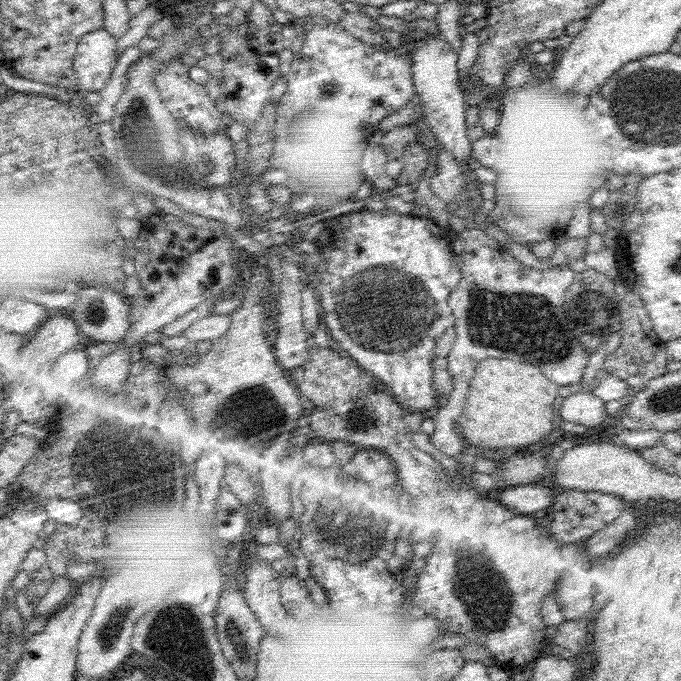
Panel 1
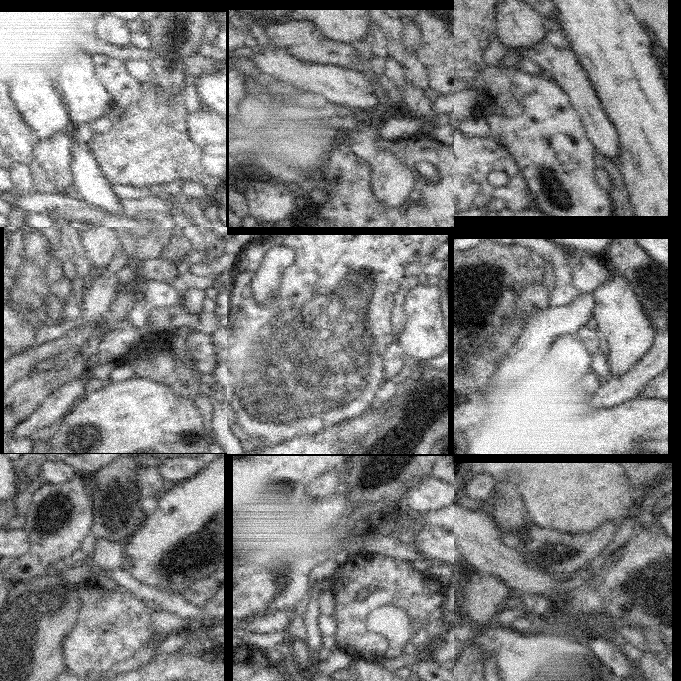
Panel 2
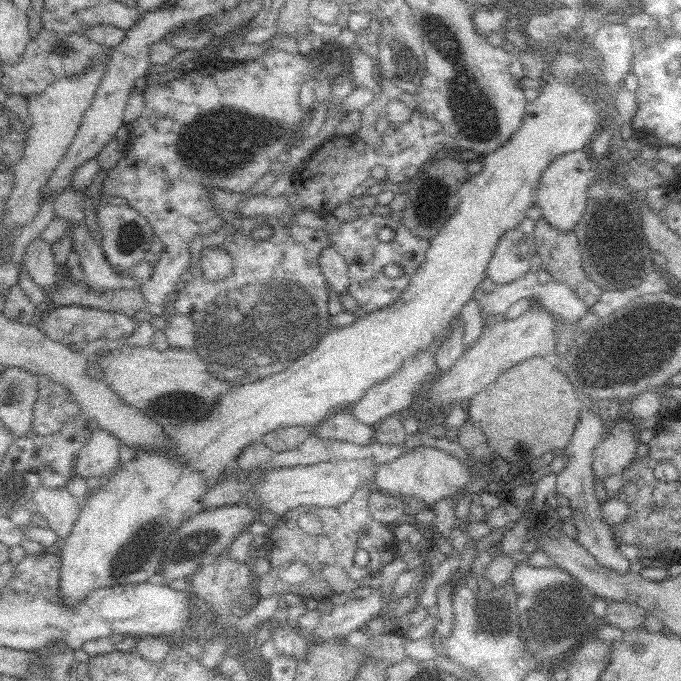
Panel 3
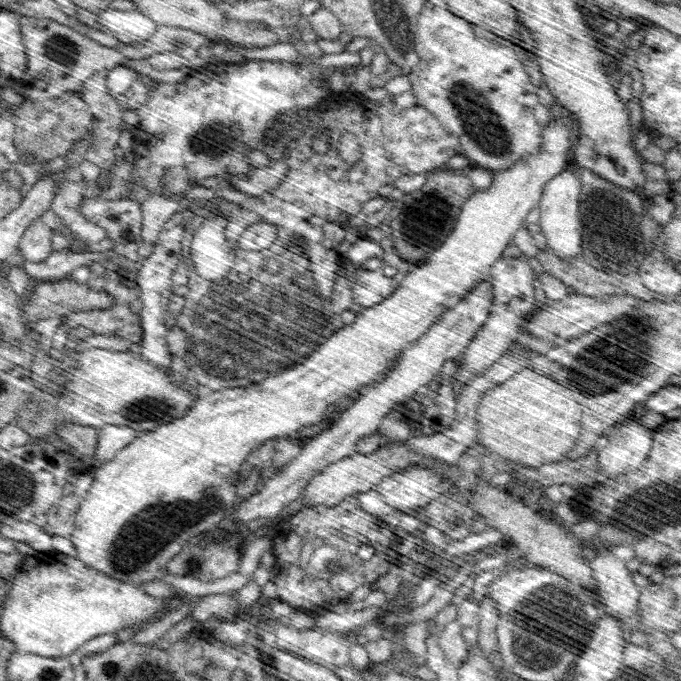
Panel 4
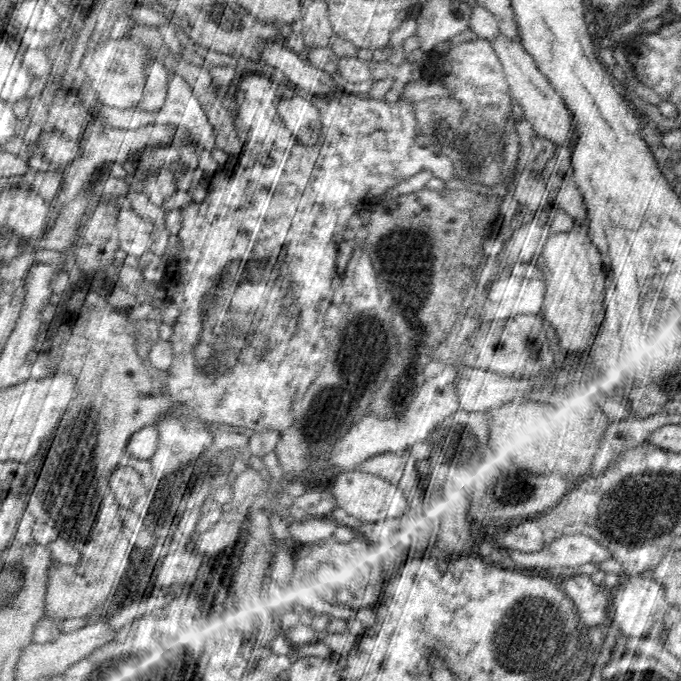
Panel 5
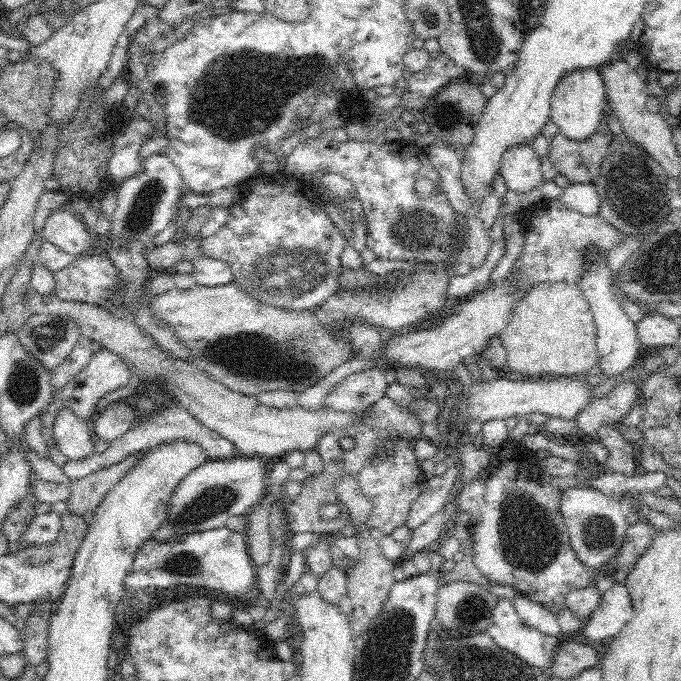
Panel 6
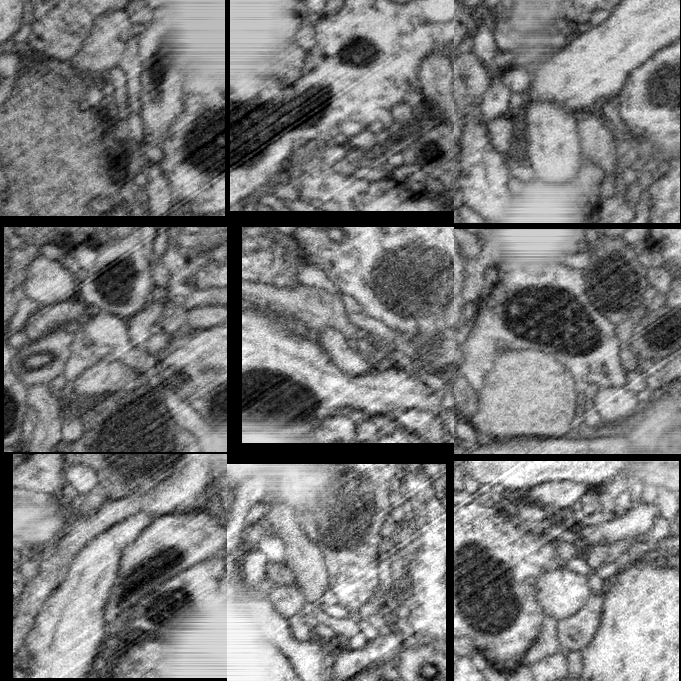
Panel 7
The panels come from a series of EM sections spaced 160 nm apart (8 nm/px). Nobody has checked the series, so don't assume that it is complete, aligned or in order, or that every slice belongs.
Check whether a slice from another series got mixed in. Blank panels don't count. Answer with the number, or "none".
none

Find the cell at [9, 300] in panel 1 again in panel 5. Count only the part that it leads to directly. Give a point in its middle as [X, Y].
[24, 211]

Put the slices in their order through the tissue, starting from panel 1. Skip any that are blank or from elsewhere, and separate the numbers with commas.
1, 7, 6, 3, 4, 2, 5

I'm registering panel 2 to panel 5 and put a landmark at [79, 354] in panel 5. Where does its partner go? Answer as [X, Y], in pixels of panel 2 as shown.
[146, 373]

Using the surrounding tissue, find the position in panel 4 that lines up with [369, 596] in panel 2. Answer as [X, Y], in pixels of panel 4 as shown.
[321, 554]

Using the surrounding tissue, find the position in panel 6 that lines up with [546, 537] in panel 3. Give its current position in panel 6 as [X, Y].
[579, 467]

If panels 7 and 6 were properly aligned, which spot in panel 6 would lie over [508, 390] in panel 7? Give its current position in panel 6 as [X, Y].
[535, 320]

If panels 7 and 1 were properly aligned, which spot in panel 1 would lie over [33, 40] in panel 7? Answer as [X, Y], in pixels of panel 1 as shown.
[12, 74]

